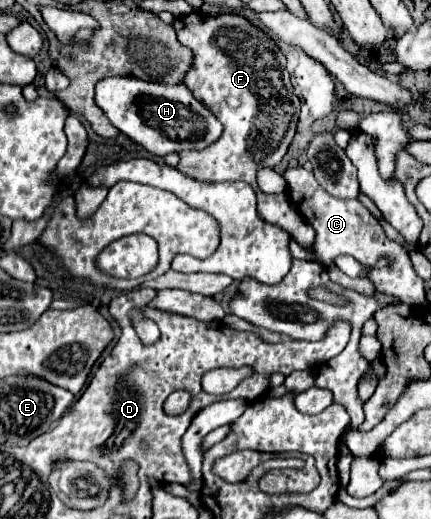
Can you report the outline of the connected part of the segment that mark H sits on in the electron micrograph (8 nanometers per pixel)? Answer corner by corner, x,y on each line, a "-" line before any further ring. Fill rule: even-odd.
110,76
96,84
96,104
108,116
112,126
154,156
166,156
180,150
202,150
222,134
222,124
202,106
186,86
146,82
134,76

